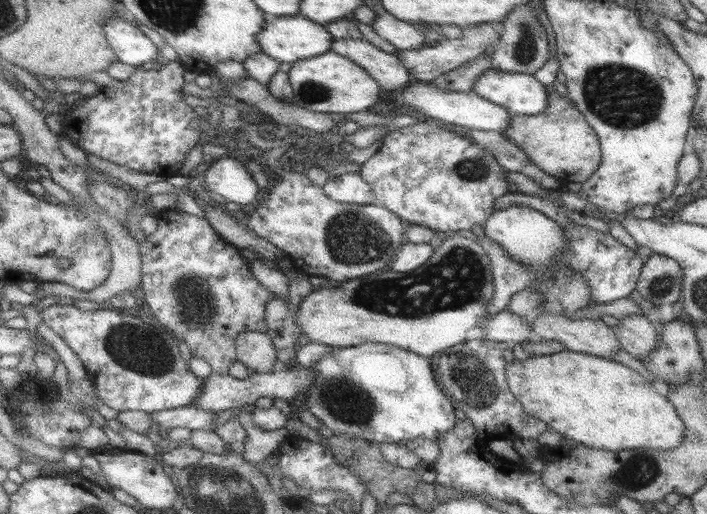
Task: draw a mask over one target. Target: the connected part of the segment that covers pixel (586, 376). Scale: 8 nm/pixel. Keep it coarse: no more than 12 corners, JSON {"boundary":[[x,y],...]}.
{"boundary":[[571,352],[508,367],[532,417],[596,450],[670,450],[685,426],[620,362]]}

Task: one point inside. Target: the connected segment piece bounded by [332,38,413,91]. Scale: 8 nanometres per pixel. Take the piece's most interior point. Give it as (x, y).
(389, 69)

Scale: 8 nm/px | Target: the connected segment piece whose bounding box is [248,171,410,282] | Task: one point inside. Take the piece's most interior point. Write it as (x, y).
(325, 237)

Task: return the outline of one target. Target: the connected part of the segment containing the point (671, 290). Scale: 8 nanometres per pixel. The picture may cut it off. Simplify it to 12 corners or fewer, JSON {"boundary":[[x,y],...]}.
{"boundary":[[653,253],[636,289],[656,306],[682,296],[683,268]]}

